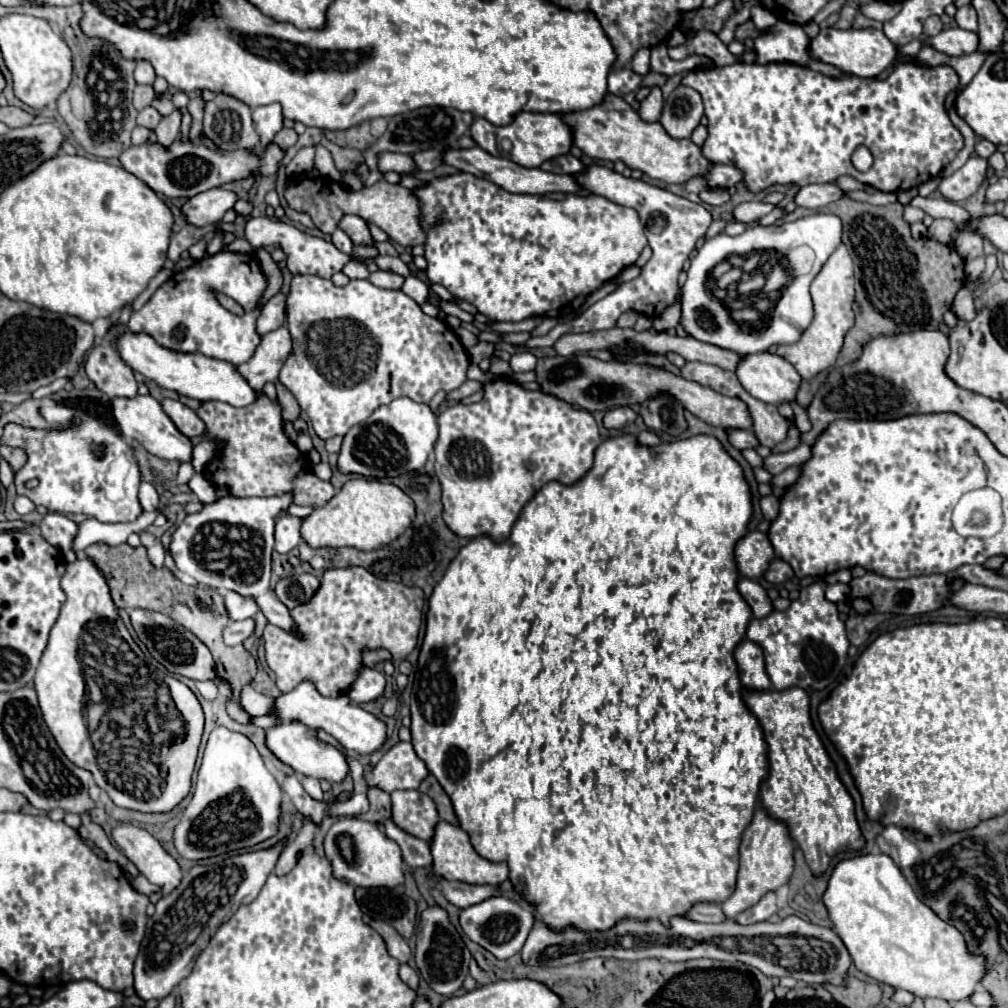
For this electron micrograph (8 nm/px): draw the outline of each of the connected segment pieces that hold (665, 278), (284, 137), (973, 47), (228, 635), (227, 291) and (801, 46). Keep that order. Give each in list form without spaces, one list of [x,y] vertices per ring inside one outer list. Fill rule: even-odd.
[[[591,165],[591,167],[587,167],[585,173],[575,175],[575,177],[585,189],[593,191],[595,195],[601,195],[601,197],[605,197],[605,199],[609,199],[617,205],[623,205],[623,207],[633,207],[641,217],[645,237],[649,241],[653,255],[641,267],[639,277],[619,285],[613,293],[609,293],[601,301],[593,303],[577,319],[555,325],[543,337],[531,337],[527,343],[521,345],[521,347],[527,347],[527,349],[549,347],[565,333],[587,333],[587,331],[599,331],[599,329],[613,329],[619,315],[625,313],[625,311],[635,311],[635,313],[641,313],[645,317],[651,317],[651,319],[661,315],[667,307],[671,307],[675,303],[675,297],[677,297],[677,291],[679,291],[679,285],[677,285],[679,271],[683,269],[685,261],[689,259],[699,237],[703,237],[705,231],[709,229],[709,225],[713,223],[711,213],[703,205],[693,203],[689,199],[683,199],[683,197],[679,197],[679,195],[675,195],[667,189],[659,189],[655,185],[649,185],[645,181],[623,177],[623,175],[611,171],[603,165]]]
[[[283,127],[283,129],[275,135],[275,143],[281,145],[283,149],[289,149],[295,141],[297,141],[297,133],[295,133],[295,129],[287,129],[287,127]]]
[[[959,27],[945,29],[935,37],[921,35],[915,41],[911,41],[909,45],[905,45],[905,47],[897,47],[899,57],[906,55],[917,57],[917,53],[921,51],[923,45],[929,45],[931,49],[935,49],[939,53],[945,53],[949,57],[961,57],[961,55],[969,55],[969,53],[977,51],[979,39],[977,39],[977,35],[973,31],[965,31],[965,29],[959,29]]]
[[[245,619],[245,621],[231,621],[231,625],[225,629],[223,637],[227,645],[239,645],[247,637],[251,637],[255,631],[255,619]]]
[[[219,251],[211,257],[199,259],[197,263],[193,263],[187,269],[181,269],[181,271],[173,273],[173,277],[167,279],[149,297],[149,301],[137,313],[131,315],[131,319],[127,323],[127,329],[131,333],[147,331],[147,335],[151,335],[161,347],[177,351],[177,353],[201,353],[205,357],[213,357],[213,359],[229,361],[233,365],[241,365],[241,363],[245,363],[253,357],[253,351],[257,349],[257,343],[261,341],[261,337],[257,335],[257,329],[255,329],[255,319],[257,319],[257,303],[259,303],[265,289],[267,289],[267,279],[261,271],[261,265],[259,265],[259,259],[257,259],[255,253]],[[217,293],[223,293],[223,295],[235,299],[245,309],[245,313],[241,317],[229,313],[217,301],[217,297],[215,297]]]
[[[777,21],[773,27],[767,29],[763,37],[754,40],[753,50],[759,55],[759,63],[771,61],[789,61],[797,65],[805,65],[813,71],[821,71],[833,79],[841,79],[845,73],[839,67],[813,59],[809,55],[811,39],[803,33],[799,25],[791,25],[787,21]]]

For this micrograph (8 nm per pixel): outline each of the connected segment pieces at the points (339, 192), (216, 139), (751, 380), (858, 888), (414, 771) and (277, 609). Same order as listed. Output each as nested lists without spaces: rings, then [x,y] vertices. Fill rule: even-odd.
[[[301,179],[299,183],[287,187],[285,199],[291,209],[311,215],[313,225],[327,235],[331,235],[337,229],[337,223],[343,215],[351,213],[351,215],[359,215],[367,223],[375,223],[389,235],[389,239],[393,239],[403,247],[423,245],[427,239],[425,229],[421,225],[419,199],[413,195],[413,191],[401,185],[391,185],[385,179],[379,179],[373,187],[365,187],[357,193],[341,187],[339,183],[331,183],[327,179]]]
[[[217,93],[213,101],[205,103],[203,133],[221,149],[243,149],[243,147],[259,145],[259,135],[255,133],[251,121],[251,109],[243,101],[225,93]]]
[[[771,353],[745,355],[735,373],[755,399],[771,405],[795,401],[801,385],[801,375],[795,371],[795,367]]]
[[[861,855],[841,861],[831,873],[823,903],[827,905],[835,931],[849,949],[857,969],[879,983],[911,991],[921,999],[937,997],[945,1001],[957,1001],[969,999],[975,985],[985,973],[985,959],[971,955],[967,951],[963,935],[949,923],[941,921],[925,903],[917,899],[899,867],[887,855]]]
[[[401,741],[391,747],[373,767],[369,785],[377,785],[387,793],[395,789],[417,789],[425,775],[429,775],[429,771],[417,757],[413,745]]]
[[[285,493],[281,497],[223,497],[217,503],[205,505],[201,513],[187,515],[185,521],[179,525],[179,529],[173,533],[171,539],[171,555],[175,559],[175,565],[179,571],[191,575],[199,583],[219,583],[225,589],[233,589],[241,595],[255,597],[257,605],[265,613],[267,621],[271,625],[281,627],[283,631],[291,631],[301,639],[301,633],[297,633],[297,627],[289,615],[289,609],[277,599],[277,595],[269,589],[269,577],[271,577],[271,553],[273,553],[273,527],[277,515],[285,511],[293,503],[293,493]]]

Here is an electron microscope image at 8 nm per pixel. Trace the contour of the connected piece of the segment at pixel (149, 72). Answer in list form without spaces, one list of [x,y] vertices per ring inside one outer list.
[[[137,61],[137,67],[135,67],[135,81],[141,83],[141,85],[151,85],[155,81],[155,71],[151,67],[149,61]]]

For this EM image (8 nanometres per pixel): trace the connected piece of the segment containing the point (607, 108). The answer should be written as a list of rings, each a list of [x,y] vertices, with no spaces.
[[[607,95],[601,105],[587,111],[563,115],[573,129],[575,145],[589,157],[601,161],[623,161],[629,169],[639,169],[651,179],[665,183],[687,183],[693,177],[705,177],[713,167],[691,139],[671,139],[659,123],[645,123],[621,97]]]

